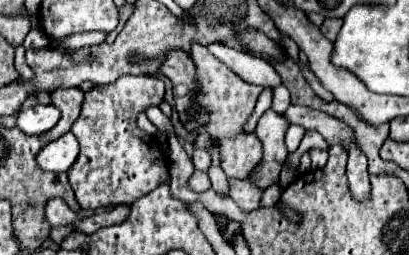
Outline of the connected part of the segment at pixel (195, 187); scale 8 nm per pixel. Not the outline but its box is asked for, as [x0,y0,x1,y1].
[190,171,210,191]

